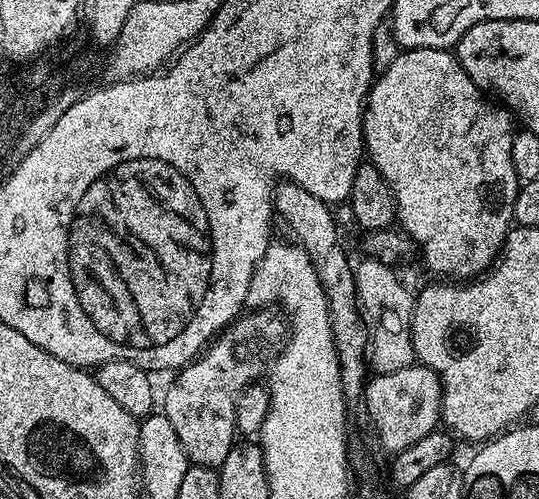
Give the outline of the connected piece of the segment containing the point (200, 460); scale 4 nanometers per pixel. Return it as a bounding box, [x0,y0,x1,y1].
[162,307,286,467]

